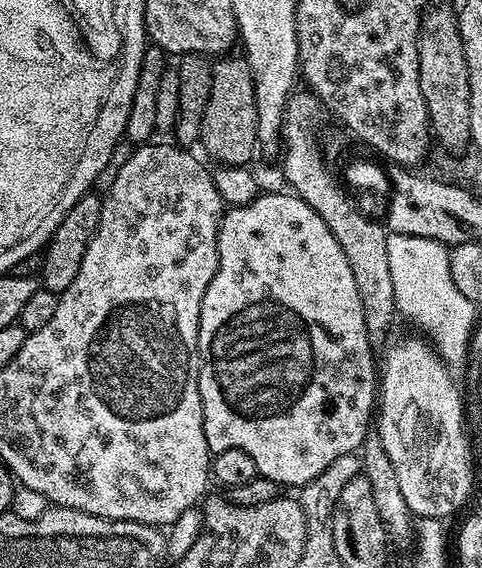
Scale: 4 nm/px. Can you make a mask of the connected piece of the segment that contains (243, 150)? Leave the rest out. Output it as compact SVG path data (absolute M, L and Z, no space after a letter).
M226 55L213 62L212 95L208 95L208 111L204 111L202 120L201 148L206 148L210 157L215 157L219 166L249 166L254 157L254 149L259 148L256 135L256 91L254 76L249 63L241 56Z

